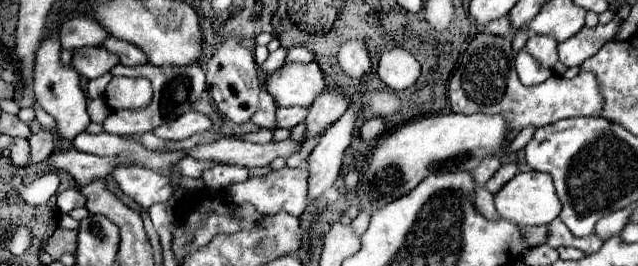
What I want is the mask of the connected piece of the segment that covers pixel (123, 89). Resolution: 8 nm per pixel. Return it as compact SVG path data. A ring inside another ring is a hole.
M114 77L104 93L112 111L144 109L152 101L152 85L144 77Z

